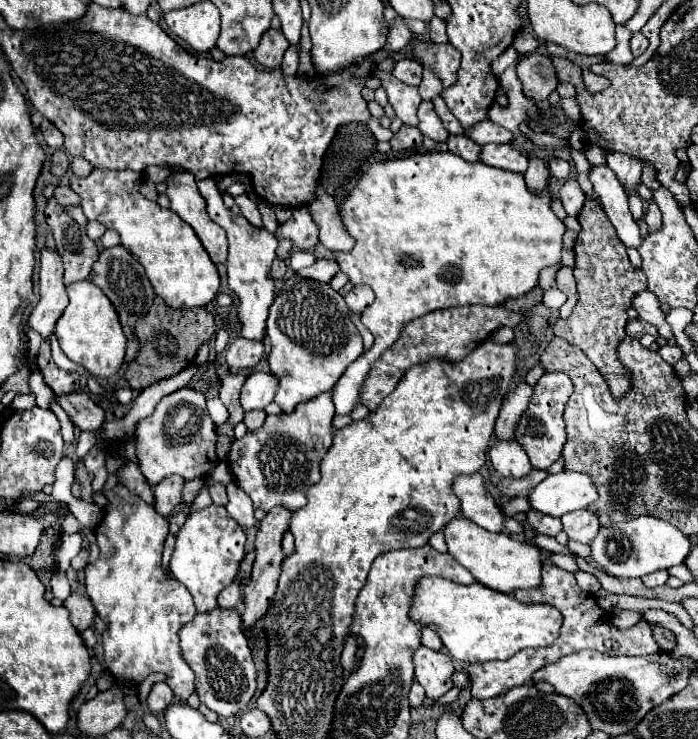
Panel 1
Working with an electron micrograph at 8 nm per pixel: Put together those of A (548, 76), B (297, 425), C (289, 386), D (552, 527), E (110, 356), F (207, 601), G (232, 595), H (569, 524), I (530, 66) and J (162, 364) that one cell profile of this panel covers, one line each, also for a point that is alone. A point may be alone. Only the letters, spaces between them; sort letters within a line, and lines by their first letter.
A I
B
C
D
E
F
G
H
J

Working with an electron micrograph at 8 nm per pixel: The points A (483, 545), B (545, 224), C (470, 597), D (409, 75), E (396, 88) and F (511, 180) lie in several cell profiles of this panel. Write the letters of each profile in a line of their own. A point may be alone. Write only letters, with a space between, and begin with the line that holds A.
A
B F
C
D
E

